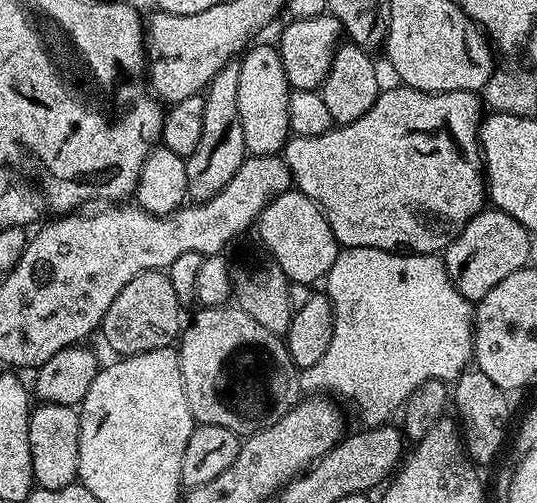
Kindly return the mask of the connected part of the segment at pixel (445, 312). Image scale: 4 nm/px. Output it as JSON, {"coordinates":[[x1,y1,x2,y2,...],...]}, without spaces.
{"coordinates":[[349,247,341,250,334,261,326,276,327,283,326,294,332,302,330,345,316,364,299,372,298,378,305,392,323,393,333,400,353,399,360,406,361,424,387,424,391,420,388,418,403,408,406,393,413,387,431,379,455,381,473,358,474,307,452,284,439,254]]}

